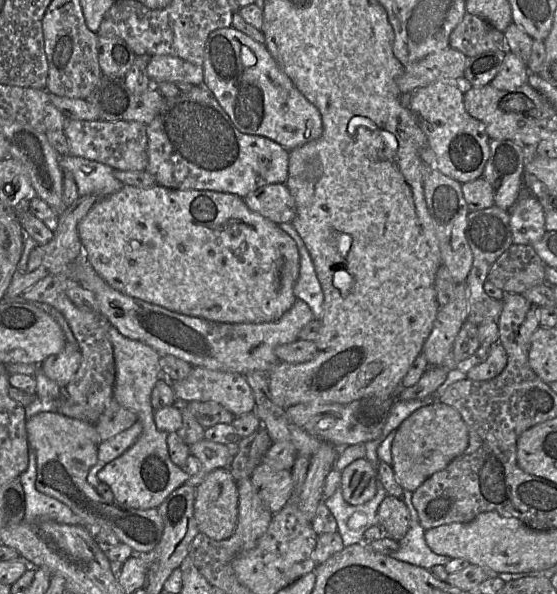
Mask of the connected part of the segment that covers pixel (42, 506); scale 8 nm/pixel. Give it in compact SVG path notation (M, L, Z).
M29 448L29 463L19 476L24 490L25 511L23 521L34 523L52 520L70 525L82 525L79 516L59 500L39 492L35 487L37 460L34 449Z

